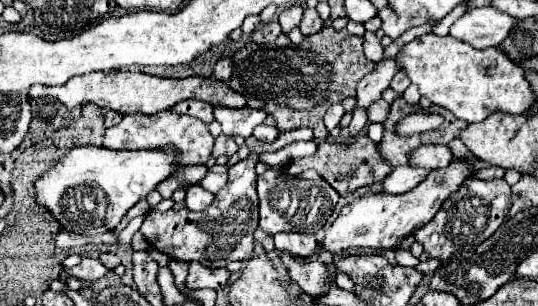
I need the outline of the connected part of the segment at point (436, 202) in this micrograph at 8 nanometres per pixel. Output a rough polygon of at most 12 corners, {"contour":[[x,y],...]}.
{"contour":[[473,161],[431,171],[403,195],[345,205],[321,251],[393,249],[469,179]]}

